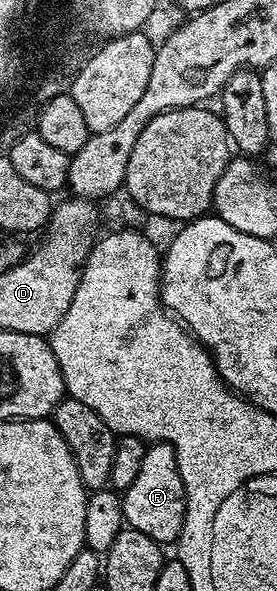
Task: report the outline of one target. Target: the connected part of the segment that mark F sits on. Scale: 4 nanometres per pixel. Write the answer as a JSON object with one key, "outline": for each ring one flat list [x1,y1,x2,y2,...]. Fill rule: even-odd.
{"outline":[[153,442,148,445,145,460,137,472,133,484,122,491,123,520,130,529,145,532,153,541,160,544,178,543,179,533,185,524,184,512,187,510,187,497,177,468,175,449,167,442]]}

